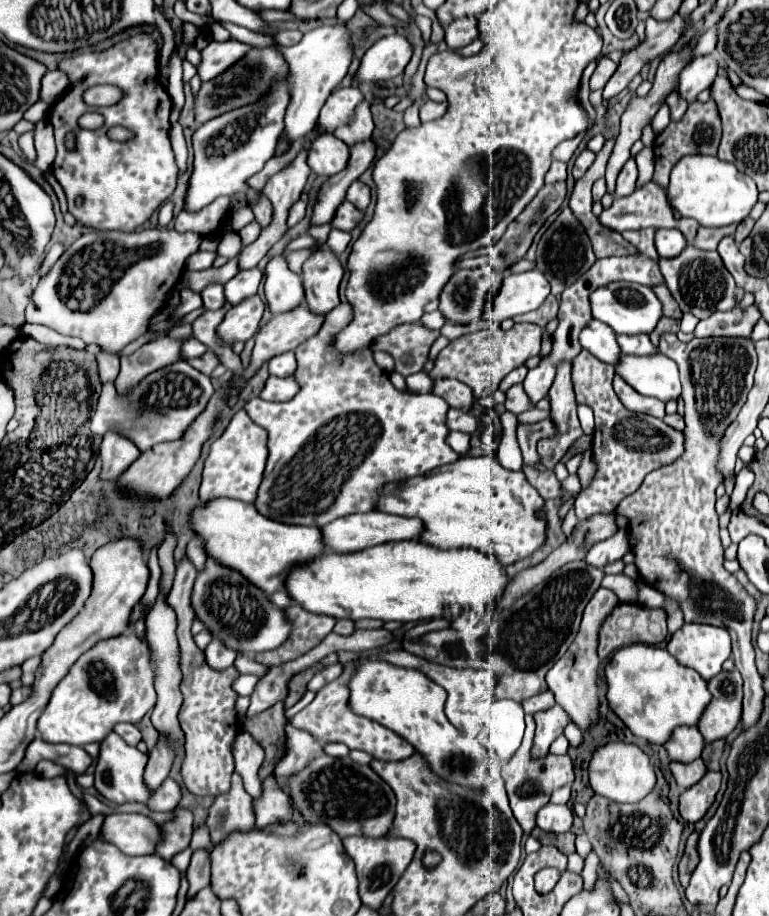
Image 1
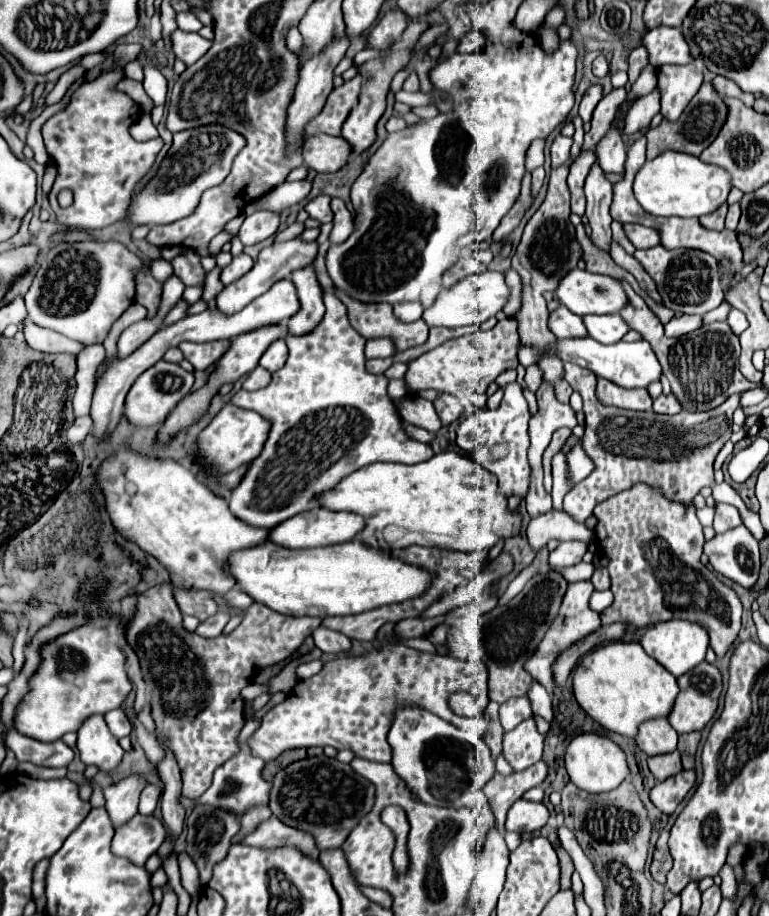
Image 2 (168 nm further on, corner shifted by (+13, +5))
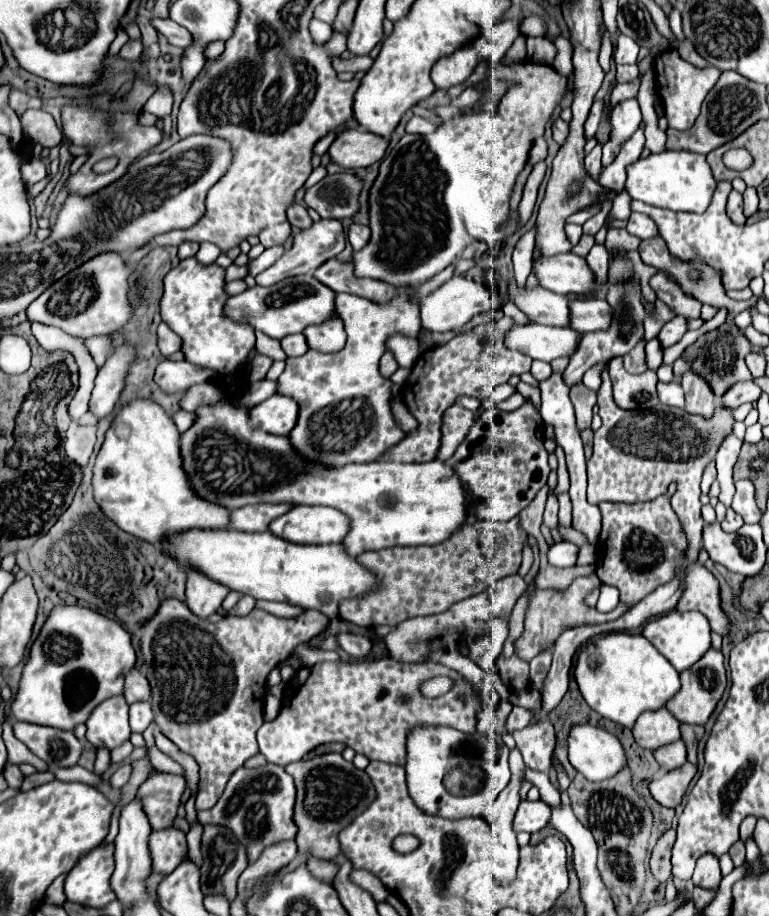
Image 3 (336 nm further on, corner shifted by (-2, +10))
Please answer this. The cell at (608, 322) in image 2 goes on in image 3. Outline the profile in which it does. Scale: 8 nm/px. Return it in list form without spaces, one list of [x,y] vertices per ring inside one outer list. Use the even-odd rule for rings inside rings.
[[[586,298],[586,300],[572,300],[572,322],[570,328],[578,332],[598,332],[608,328],[612,322],[612,308],[604,298]]]

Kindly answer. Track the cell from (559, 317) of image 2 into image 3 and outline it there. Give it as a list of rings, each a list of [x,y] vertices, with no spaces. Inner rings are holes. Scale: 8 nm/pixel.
[[[516,282],[506,286],[506,294],[536,324],[568,326],[568,320],[570,320],[568,304],[570,304],[570,300],[566,296],[560,296],[556,292],[548,292],[544,288],[534,288],[534,290],[522,288],[520,290],[516,286]]]

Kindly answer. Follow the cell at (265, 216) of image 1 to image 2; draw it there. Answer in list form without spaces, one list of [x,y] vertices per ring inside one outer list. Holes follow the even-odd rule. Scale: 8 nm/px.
[[[255,211],[245,217],[239,239],[243,245],[257,245],[277,233],[279,227],[279,215],[273,211]]]

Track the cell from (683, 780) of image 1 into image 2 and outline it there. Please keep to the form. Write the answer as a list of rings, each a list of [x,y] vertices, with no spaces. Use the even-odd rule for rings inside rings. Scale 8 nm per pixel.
[[[671,751],[671,753],[665,753],[665,755],[649,757],[647,763],[649,763],[649,771],[653,773],[653,777],[657,781],[663,781],[663,779],[671,777],[673,773],[679,773],[681,771],[679,751]]]

